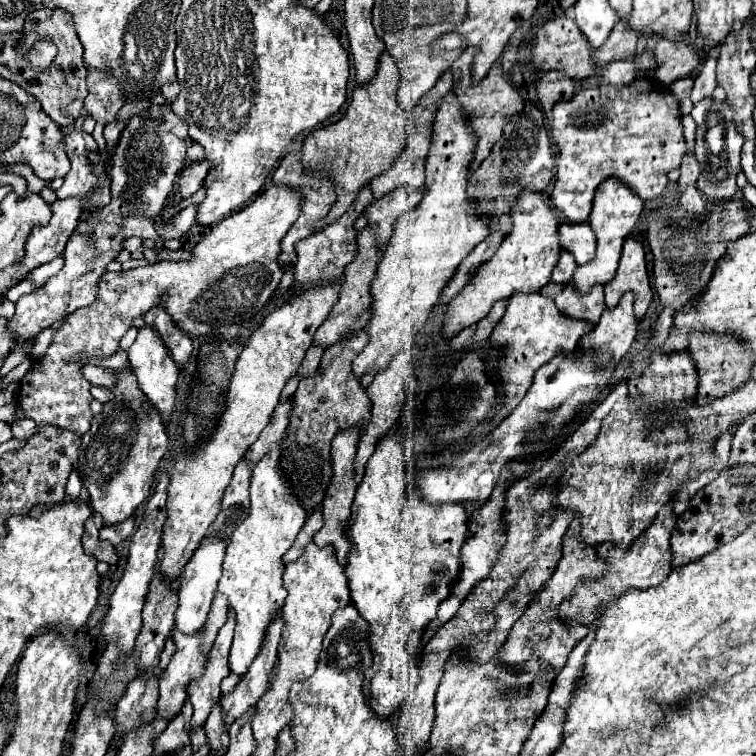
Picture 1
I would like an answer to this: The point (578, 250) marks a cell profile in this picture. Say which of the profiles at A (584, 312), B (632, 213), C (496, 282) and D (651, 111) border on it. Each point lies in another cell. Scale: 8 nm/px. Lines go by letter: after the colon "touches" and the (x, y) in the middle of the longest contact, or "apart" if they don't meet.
A: apart
B: touches (596, 244)
C: touches (558, 235)
D: touches (574, 223)

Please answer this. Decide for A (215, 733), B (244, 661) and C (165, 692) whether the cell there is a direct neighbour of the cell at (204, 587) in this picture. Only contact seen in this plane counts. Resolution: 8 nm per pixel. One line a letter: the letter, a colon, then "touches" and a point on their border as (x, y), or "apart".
A: apart
B: touches (221, 565)
C: touches (187, 635)

